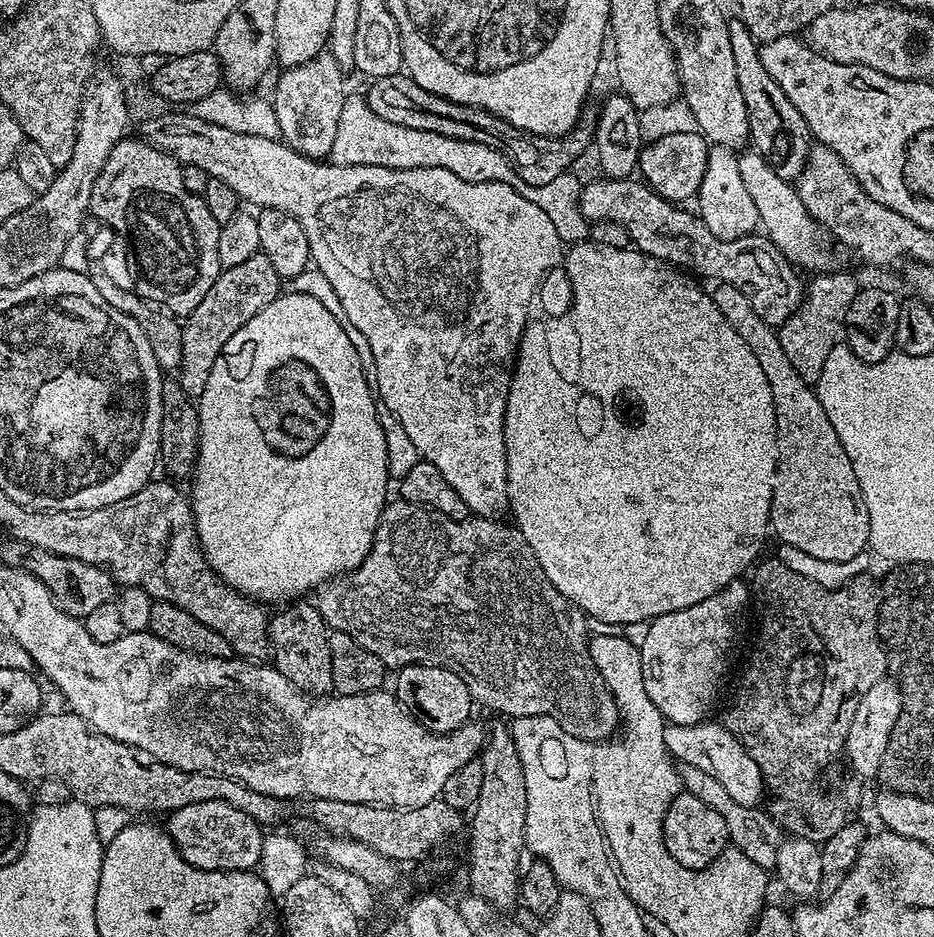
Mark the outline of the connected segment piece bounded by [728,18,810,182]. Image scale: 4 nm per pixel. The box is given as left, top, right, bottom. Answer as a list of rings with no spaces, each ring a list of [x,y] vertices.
[[[739,18],[728,20],[728,33],[730,34],[730,50],[734,50],[734,66],[738,74],[738,86],[742,86],[742,98],[746,98],[748,107],[748,130],[751,145],[755,151],[775,170],[783,180],[795,181],[804,169],[810,151],[810,133],[807,122],[798,114],[798,110],[774,78],[762,66],[760,57],[760,44],[750,34],[750,30]]]

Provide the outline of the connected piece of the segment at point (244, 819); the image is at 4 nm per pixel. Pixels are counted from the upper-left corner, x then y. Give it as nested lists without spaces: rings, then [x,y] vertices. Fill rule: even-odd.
[[[215,800],[214,802],[198,802],[194,806],[182,806],[176,812],[171,813],[167,820],[168,836],[176,843],[180,857],[192,868],[209,872],[247,872],[255,869],[260,863],[262,842],[265,837],[261,825],[257,824],[254,818],[242,814],[242,810],[234,810],[234,806],[226,802]]]

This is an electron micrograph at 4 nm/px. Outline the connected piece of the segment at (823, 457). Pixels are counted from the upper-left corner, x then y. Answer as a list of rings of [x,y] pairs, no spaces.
[[[751,309],[732,310],[730,322],[758,358],[764,374],[770,374],[771,387],[776,391],[777,407],[780,422],[780,476],[776,484],[775,508],[770,512],[770,532],[777,536],[780,544],[798,546],[798,550],[806,550],[806,554],[814,554],[814,558],[826,558],[828,562],[846,562],[856,560],[860,551],[868,548],[870,534],[870,518],[866,510],[866,502],[862,496],[862,486],[858,486],[858,478],[854,478],[854,466],[850,466],[850,458],[846,458],[846,450],[834,430],[830,426],[830,418],[826,418],[826,410],[822,410],[822,402],[818,402],[813,385],[804,387],[799,376],[789,368],[780,345],[760,320],[752,314]]]

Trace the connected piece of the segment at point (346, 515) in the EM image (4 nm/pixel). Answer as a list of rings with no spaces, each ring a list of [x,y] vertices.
[[[284,292],[275,296],[265,308],[254,314],[254,318],[250,318],[250,322],[246,322],[246,326],[242,326],[242,330],[238,330],[238,334],[230,338],[230,342],[226,342],[226,346],[222,346],[214,358],[206,386],[198,392],[200,438],[190,491],[196,538],[212,565],[212,571],[222,583],[229,584],[235,592],[241,592],[252,601],[279,605],[281,602],[295,601],[303,597],[300,596],[303,592],[311,588],[319,589],[325,582],[345,572],[353,572],[364,561],[372,549],[376,527],[380,525],[380,516],[389,499],[386,434],[382,434],[382,426],[378,422],[376,401],[374,389],[366,382],[366,374],[362,374],[358,350],[354,350],[350,343],[348,328],[334,318],[334,314],[330,314],[330,310],[326,310],[318,298],[310,298],[310,294]]]

